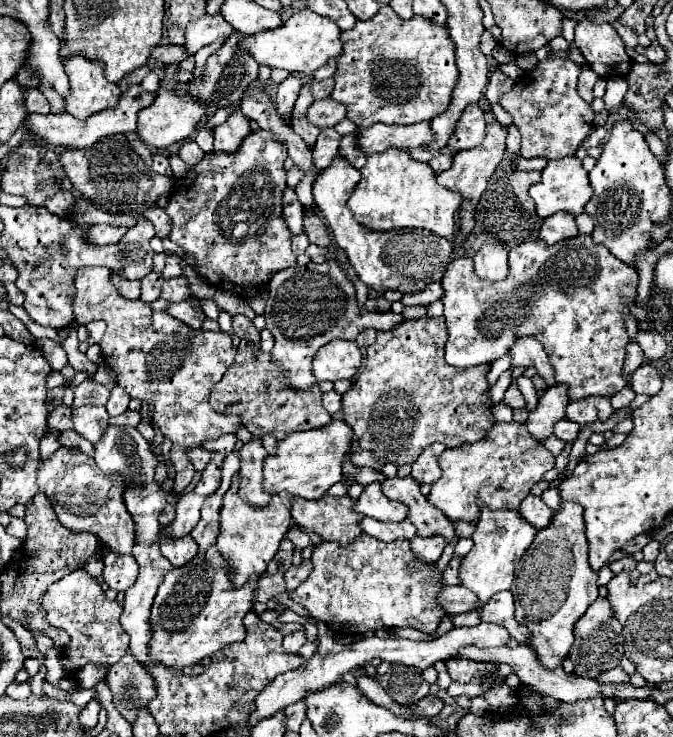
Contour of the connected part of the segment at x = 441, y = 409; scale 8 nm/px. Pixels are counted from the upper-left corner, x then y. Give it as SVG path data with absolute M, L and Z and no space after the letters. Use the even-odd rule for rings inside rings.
M422 316L416 320L406 320L402 326L390 330L390 332L378 332L376 340L372 346L366 348L366 366L364 370L358 374L356 382L352 384L352 388L342 396L342 414L344 420L350 424L350 428L354 430L354 440L360 440L360 448L356 448L352 452L352 464L356 466L368 466L372 470L380 470L384 464L392 462L394 466L404 466L404 464L414 464L416 458L422 454L422 450L434 442L442 442L446 448L456 448L458 444L466 444L466 442L478 442L486 436L486 432L494 426L494 416L492 416L492 400L490 400L490 384L486 380L486 374L490 372L490 364L480 364L474 368L454 368L450 364L446 364L444 360L444 346L448 340L448 330L444 324L444 318L430 318L430 316ZM364 440L372 440L372 446L368 446Z

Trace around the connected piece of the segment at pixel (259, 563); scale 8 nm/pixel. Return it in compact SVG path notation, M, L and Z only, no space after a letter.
M236 474L232 480L230 490L224 496L224 506L220 510L220 534L216 540L218 550L226 556L228 564L234 566L232 582L244 584L250 576L258 574L262 576L270 564L270 560L276 556L276 550L288 532L288 528L294 526L294 520L290 516L290 500L274 494L270 502L264 508L256 508L248 502L244 502L238 496L240 490L240 476Z

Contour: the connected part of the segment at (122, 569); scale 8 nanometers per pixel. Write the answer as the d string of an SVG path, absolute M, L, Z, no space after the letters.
M108 552L104 556L104 574L102 576L104 576L104 582L112 590L124 592L134 584L136 576L138 576L138 562L132 556Z

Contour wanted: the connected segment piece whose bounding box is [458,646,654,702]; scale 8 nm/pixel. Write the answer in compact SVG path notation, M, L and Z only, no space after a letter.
M500 646L500 648L462 648L462 652L458 656L464 656L464 658L472 658L472 660L478 660L478 662L504 662L508 666L512 666L514 674L520 678L522 684L528 684L528 686L536 686L536 690L540 694L546 694L546 696L552 696L556 700L562 700L562 702L576 702L580 698L590 698L590 696L596 696L596 694L604 694L604 696L622 696L622 698L648 698L650 692L654 690L654 686L644 686L644 688L634 688L632 684L630 686L604 686L604 684L598 684L596 680L590 680L590 678L576 678L576 676L570 676L566 674L564 670L558 668L546 668L540 664L536 652L530 648L530 646L516 646L516 648L508 648L508 646Z

